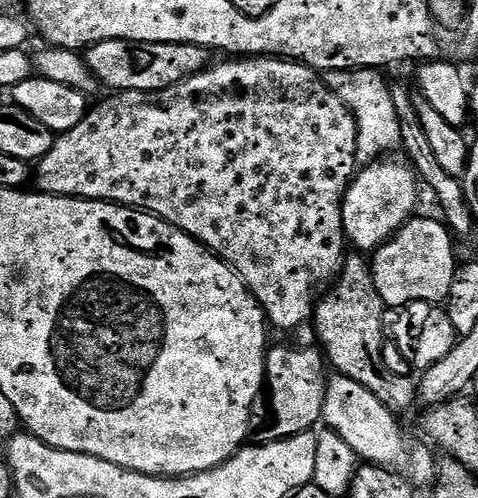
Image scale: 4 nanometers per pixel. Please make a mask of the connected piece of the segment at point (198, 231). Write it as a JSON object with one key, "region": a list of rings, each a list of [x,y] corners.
{"region":[[[230,57],[225,60],[227,63],[218,63],[211,66],[209,69],[196,73],[192,77],[188,77],[184,81],[180,81],[176,85],[172,85],[163,91],[119,91],[111,94],[111,99],[103,101],[99,107],[91,106],[87,110],[86,116],[80,121],[80,125],[76,125],[76,129],[71,131],[61,132],[55,138],[52,149],[47,155],[37,160],[36,163],[36,183],[38,179],[37,190],[43,195],[63,195],[69,199],[99,199],[101,203],[116,203],[123,207],[133,207],[140,211],[149,211],[151,215],[160,217],[164,221],[168,221],[176,229],[180,229],[184,233],[188,233],[197,243],[202,244],[212,254],[223,259],[230,268],[232,268],[238,276],[246,282],[246,288],[251,291],[256,297],[256,301],[265,311],[266,317],[271,328],[279,327],[282,331],[290,331],[293,327],[298,327],[302,322],[309,320],[314,314],[316,306],[316,296],[319,294],[318,286],[321,283],[329,284],[331,281],[337,280],[344,262],[344,256],[348,251],[348,240],[346,238],[346,230],[342,227],[342,200],[346,197],[346,189],[350,185],[351,179],[356,174],[356,166],[359,162],[358,158],[358,126],[352,117],[352,113],[344,105],[344,101],[340,101],[340,97],[336,97],[336,93],[332,93],[332,89],[326,84],[325,78],[319,72],[314,71],[311,67],[305,67],[303,63],[296,63],[288,59],[275,59],[273,57]]]}

